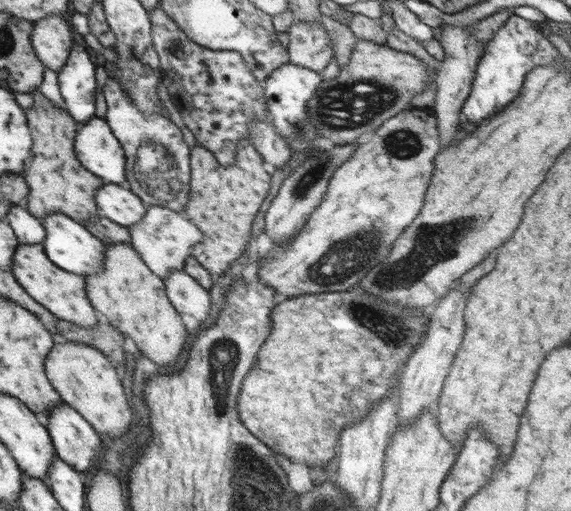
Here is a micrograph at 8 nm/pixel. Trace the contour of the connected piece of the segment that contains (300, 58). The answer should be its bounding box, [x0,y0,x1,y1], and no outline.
[286,20,333,73]

